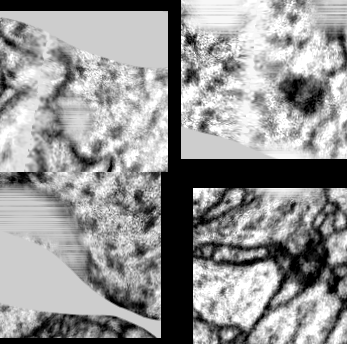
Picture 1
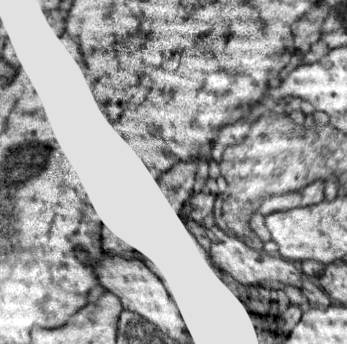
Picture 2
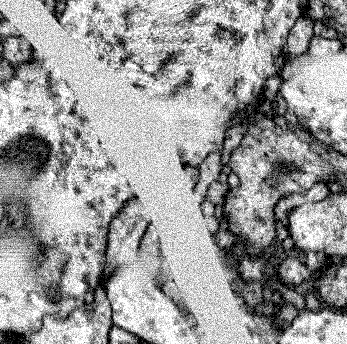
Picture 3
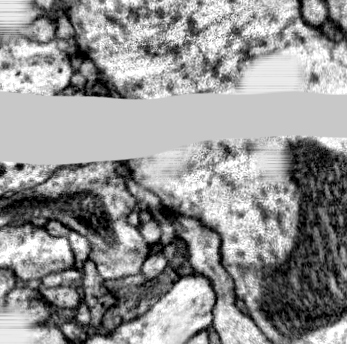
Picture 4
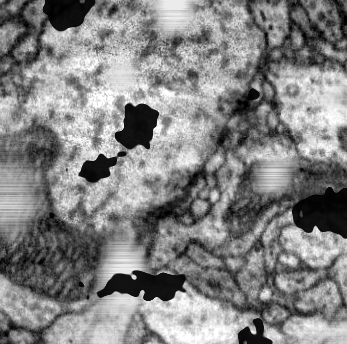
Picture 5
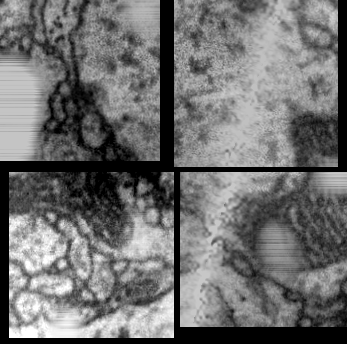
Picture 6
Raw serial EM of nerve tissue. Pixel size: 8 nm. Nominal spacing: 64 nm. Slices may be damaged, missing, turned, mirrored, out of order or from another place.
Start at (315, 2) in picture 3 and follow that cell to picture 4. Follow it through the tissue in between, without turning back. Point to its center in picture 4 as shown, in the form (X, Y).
(45, 0)

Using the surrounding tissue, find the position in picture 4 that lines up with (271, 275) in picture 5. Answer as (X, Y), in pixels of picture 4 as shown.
(77, 292)

